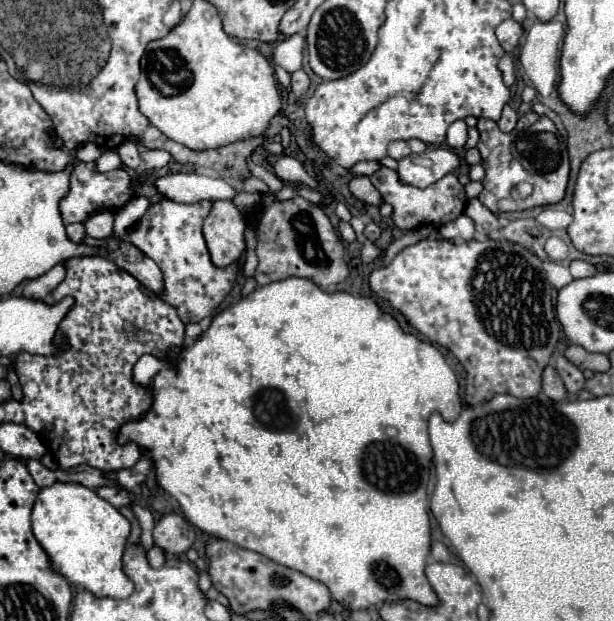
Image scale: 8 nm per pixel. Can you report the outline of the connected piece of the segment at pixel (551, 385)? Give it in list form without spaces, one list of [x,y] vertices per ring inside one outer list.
[[[546,366],[544,368],[544,374],[542,374],[542,390],[554,402],[560,402],[560,400],[564,400],[568,396],[568,392],[566,392],[566,388],[562,384],[562,378],[558,376],[558,372],[552,366]]]

